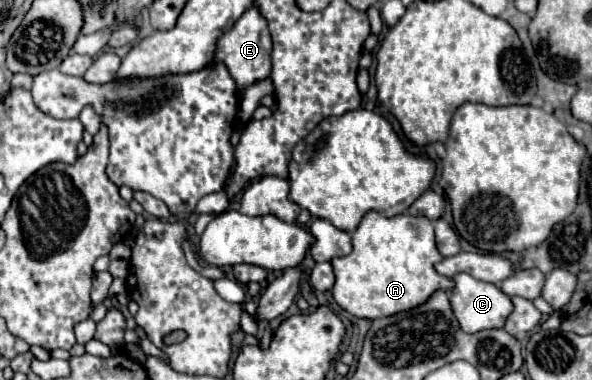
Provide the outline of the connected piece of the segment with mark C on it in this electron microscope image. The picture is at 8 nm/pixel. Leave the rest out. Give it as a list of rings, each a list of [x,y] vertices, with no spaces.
[[[457,273],[457,277],[453,277],[453,283],[455,285],[449,291],[449,301],[451,301],[453,313],[455,313],[461,329],[465,333],[477,333],[483,329],[493,329],[493,327],[505,325],[505,319],[513,311],[513,303],[499,287],[495,287],[493,283],[477,281],[469,273]]]

